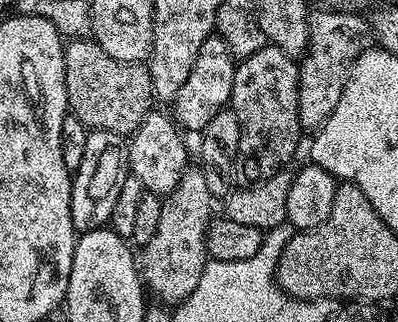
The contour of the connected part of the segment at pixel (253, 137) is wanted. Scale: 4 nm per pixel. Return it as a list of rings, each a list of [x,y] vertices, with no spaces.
[[[267,44],[257,54],[242,57],[236,63],[231,103],[229,105],[237,114],[237,122],[241,122],[241,142],[239,143],[239,159],[237,172],[244,176],[244,181],[264,180],[288,167],[287,163],[295,156],[299,148],[299,135],[305,132],[299,120],[299,65],[296,57],[285,54],[277,46]]]

